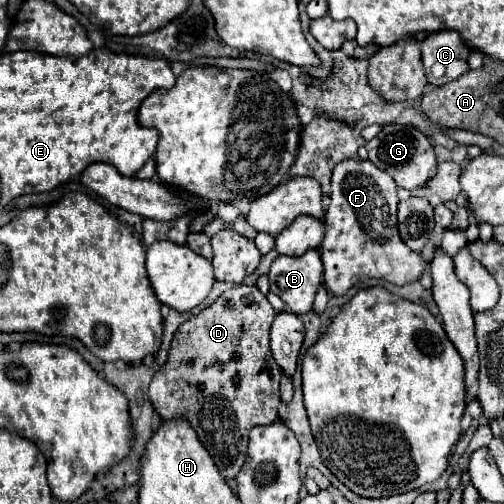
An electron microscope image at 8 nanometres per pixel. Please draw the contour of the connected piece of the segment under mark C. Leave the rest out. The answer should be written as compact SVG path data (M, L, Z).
M454 30L432 32L422 40L422 62L432 86L444 86L468 72L468 56L470 48Z

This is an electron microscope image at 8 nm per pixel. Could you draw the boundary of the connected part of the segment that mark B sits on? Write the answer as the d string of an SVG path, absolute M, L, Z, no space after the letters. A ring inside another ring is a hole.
M306 250L302 256L278 256L268 274L270 290L284 300L290 312L304 314L312 310L322 272L322 260L316 250Z

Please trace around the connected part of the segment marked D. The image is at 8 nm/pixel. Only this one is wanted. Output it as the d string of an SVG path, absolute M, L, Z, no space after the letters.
M240 284L236 288L226 290L214 304L204 308L200 314L190 316L184 324L178 326L172 338L168 360L150 382L148 396L156 412L164 420L184 416L196 430L198 438L202 440L226 480L236 480L246 460L250 428L278 420L280 366L276 366L268 344L268 330L272 318L274 308L268 304L266 296L256 286Z

